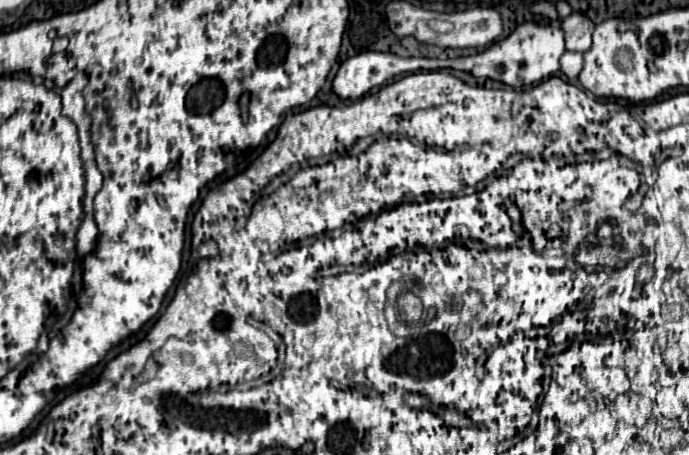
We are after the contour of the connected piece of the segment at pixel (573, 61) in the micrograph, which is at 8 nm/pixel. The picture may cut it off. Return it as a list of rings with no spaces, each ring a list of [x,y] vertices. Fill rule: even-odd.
[[[565,51],[560,58],[560,71],[566,77],[578,77],[578,73],[582,71],[583,54],[574,51]]]

